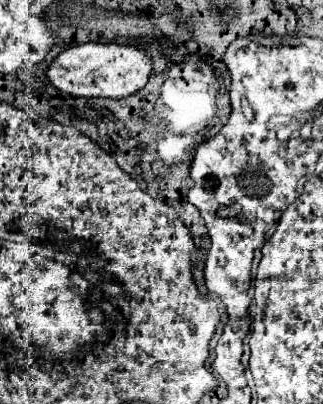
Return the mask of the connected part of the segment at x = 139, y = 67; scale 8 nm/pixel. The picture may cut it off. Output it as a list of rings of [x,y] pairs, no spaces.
[[[89,42],[77,44],[63,50],[55,62],[47,70],[47,78],[51,84],[71,96],[85,96],[85,98],[127,98],[139,92],[151,74],[151,54],[147,50],[131,48],[125,44],[103,44],[103,42]]]

